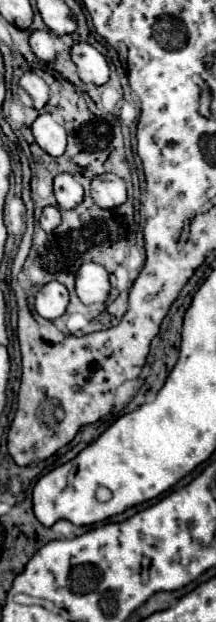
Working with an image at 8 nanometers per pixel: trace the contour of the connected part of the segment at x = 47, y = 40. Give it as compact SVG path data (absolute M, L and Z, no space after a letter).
M33 31L29 37L29 45L41 61L53 61L55 59L55 53L57 53L55 43L47 31Z

